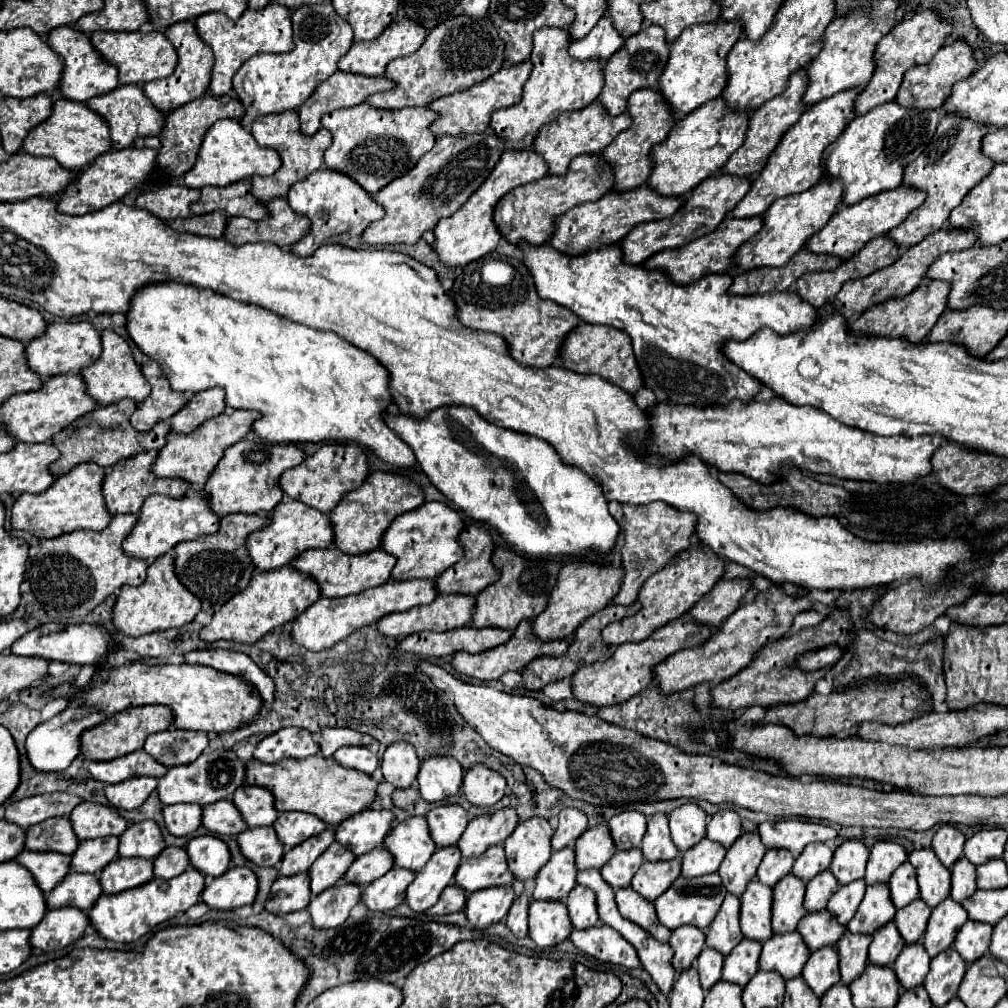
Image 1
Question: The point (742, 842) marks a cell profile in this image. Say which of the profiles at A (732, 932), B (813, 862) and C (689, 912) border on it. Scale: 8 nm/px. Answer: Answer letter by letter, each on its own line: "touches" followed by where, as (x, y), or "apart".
A: touches (733, 894)
B: apart
C: touches (722, 882)

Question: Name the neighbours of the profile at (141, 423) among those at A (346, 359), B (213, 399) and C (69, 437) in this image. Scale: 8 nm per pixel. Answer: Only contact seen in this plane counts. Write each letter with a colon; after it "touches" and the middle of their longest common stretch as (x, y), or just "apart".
A: touches (167, 379)
B: touches (179, 409)
C: touches (140, 430)

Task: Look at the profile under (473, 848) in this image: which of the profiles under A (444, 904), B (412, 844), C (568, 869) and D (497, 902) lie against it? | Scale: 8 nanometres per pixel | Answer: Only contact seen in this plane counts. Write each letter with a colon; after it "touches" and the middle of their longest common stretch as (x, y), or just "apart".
A: apart
B: apart
C: apart
D: apart

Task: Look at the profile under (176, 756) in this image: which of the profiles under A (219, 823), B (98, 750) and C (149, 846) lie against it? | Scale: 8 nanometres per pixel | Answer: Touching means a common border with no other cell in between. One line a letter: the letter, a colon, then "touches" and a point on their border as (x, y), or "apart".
A: apart
B: touches (153, 733)
C: apart

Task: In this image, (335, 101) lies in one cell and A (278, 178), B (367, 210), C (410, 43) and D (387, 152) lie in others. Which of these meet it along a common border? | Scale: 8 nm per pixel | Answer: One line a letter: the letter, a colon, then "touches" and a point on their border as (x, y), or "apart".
A: touches (299, 126)
B: apart
C: touches (360, 74)
D: touches (339, 109)

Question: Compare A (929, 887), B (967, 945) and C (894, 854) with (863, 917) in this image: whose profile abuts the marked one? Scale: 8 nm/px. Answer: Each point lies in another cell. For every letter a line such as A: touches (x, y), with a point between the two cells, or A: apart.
A: apart
B: apart
C: touches (877, 884)

